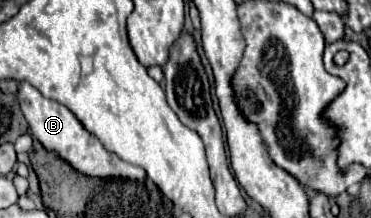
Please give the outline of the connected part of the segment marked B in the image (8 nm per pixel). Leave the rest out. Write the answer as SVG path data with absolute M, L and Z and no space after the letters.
M29 83L19 85L17 99L19 99L21 111L23 111L23 115L25 115L27 123L29 123L29 129L31 129L33 137L45 149L51 149L63 161L67 161L77 173L87 175L87 177L101 177L101 179L105 179L105 177L125 177L125 179L135 179L135 181L145 179L145 171L141 167L131 165L127 161L121 161L117 155L105 151L103 145L97 141L97 137L93 137L89 131L85 131L85 127L77 121L77 117L65 105L43 97Z

